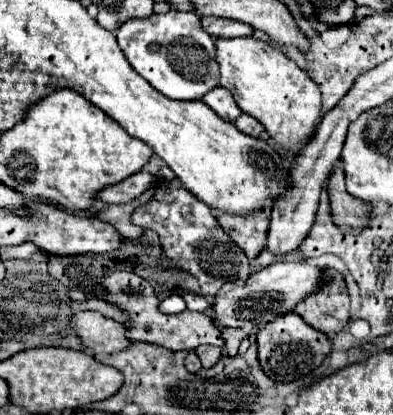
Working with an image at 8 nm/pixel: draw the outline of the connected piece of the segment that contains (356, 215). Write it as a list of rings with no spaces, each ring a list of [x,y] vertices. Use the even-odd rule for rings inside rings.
[[[337,160],[333,166],[333,172],[327,180],[327,190],[329,190],[329,200],[331,200],[333,222],[343,232],[353,232],[353,234],[363,232],[371,220],[371,206],[367,206],[367,202],[359,202],[357,198],[351,198],[351,194],[347,194],[341,160]]]

